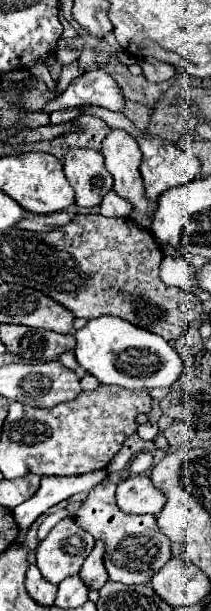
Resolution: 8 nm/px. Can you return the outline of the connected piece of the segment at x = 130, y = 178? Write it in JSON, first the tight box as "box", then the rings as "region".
{"box":[101,128,157,228],"region":[[[113,128],[109,132],[109,136],[103,140],[103,150],[101,154],[105,156],[105,166],[107,170],[111,172],[111,176],[115,178],[115,184],[113,184],[113,192],[119,194],[123,200],[131,202],[133,204],[133,212],[129,214],[135,224],[139,224],[141,228],[149,228],[151,220],[153,220],[153,214],[157,210],[157,204],[155,202],[149,202],[147,196],[145,196],[145,190],[143,190],[143,180],[141,180],[141,174],[139,174],[139,164],[141,164],[141,150],[139,150],[139,144],[135,142],[135,138],[131,134],[127,134],[125,130],[117,130]]]}

